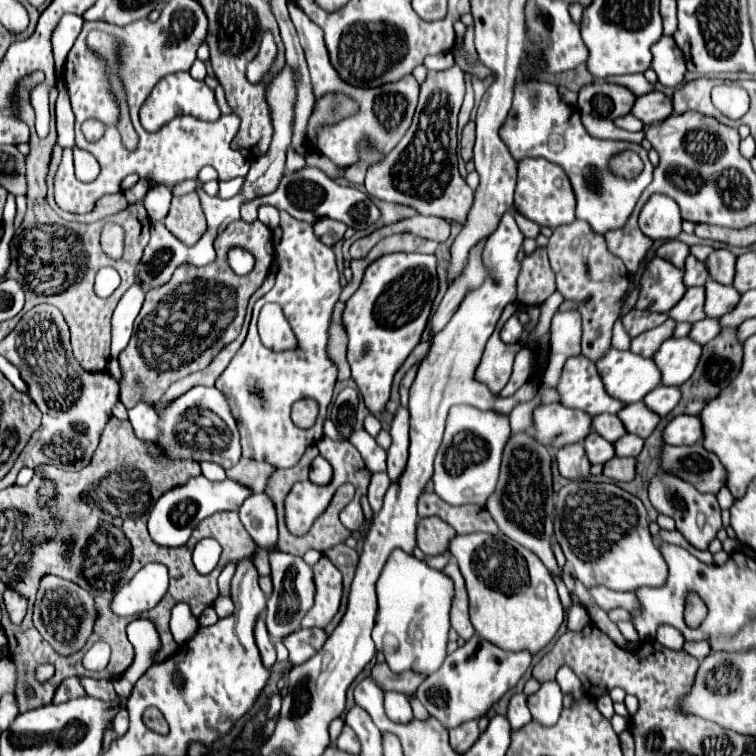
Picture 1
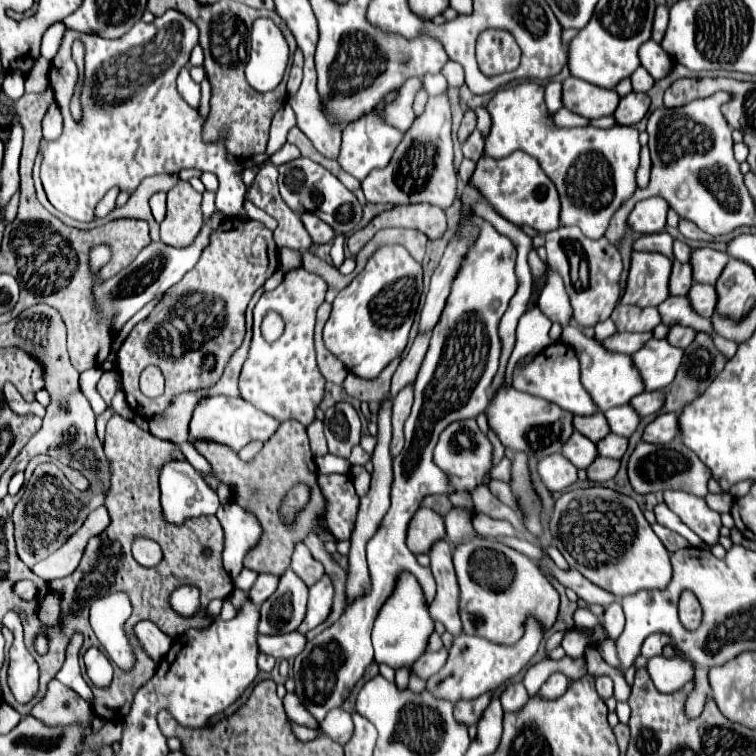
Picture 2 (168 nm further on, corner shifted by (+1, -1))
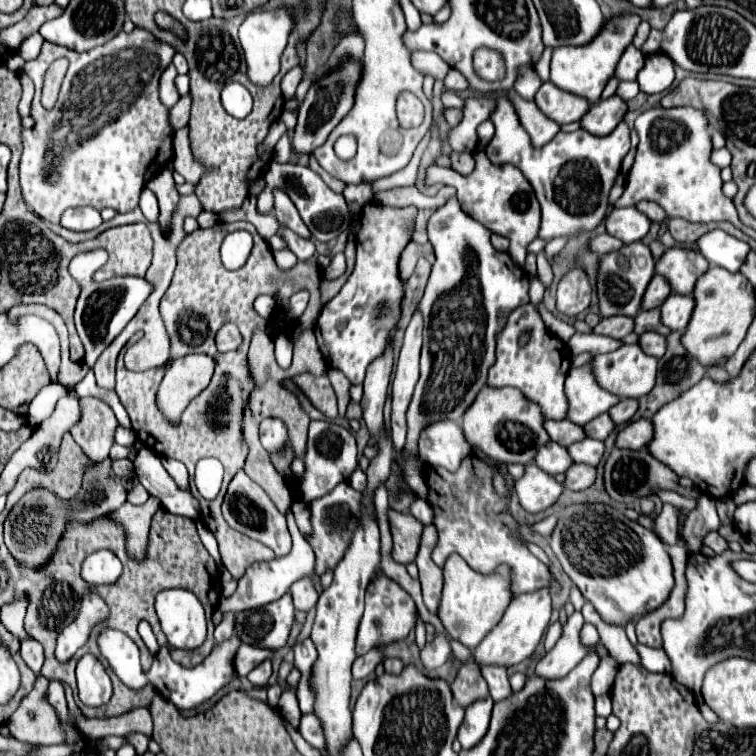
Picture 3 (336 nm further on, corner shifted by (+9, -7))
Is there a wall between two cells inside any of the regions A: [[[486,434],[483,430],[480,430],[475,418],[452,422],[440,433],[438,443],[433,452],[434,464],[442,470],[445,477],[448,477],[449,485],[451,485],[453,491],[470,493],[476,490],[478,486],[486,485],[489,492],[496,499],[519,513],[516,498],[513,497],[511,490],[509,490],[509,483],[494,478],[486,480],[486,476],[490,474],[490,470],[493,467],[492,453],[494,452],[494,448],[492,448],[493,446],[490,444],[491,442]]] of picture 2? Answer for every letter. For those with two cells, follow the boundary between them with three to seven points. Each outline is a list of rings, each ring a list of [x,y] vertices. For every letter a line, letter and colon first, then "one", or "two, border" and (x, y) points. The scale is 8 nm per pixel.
A: one

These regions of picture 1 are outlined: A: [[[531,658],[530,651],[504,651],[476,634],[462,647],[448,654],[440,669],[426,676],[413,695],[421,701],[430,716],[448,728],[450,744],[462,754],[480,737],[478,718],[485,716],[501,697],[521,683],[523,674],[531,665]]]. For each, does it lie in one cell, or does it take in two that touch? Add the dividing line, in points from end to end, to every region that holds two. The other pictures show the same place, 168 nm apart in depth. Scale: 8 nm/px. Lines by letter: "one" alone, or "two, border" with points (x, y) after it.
A: two, border (477, 719), (472, 718), (464, 721), (448, 730)

